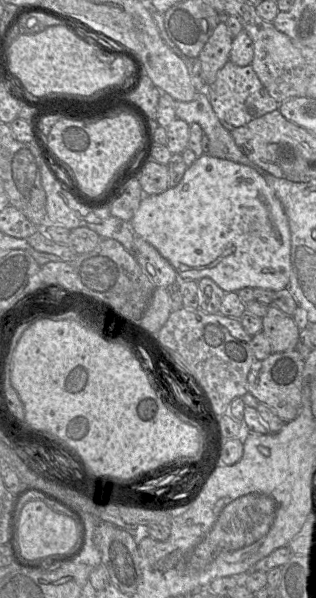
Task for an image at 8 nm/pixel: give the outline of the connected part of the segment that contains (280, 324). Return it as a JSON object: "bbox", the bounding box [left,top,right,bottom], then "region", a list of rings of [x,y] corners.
{"bbox":[262,305,300,353],"region":[[[268,305],[266,315],[262,318],[262,333],[268,338],[272,353],[295,350],[300,329],[292,316]]]}

